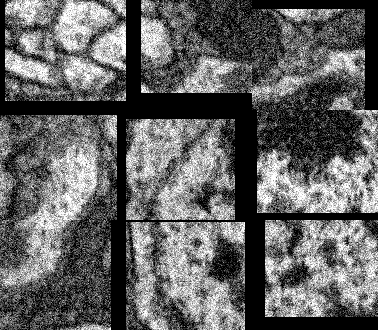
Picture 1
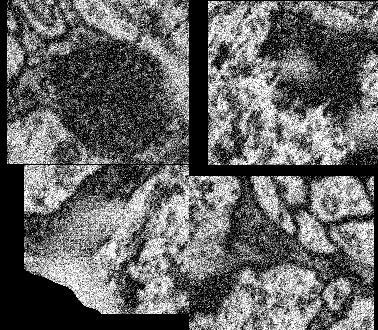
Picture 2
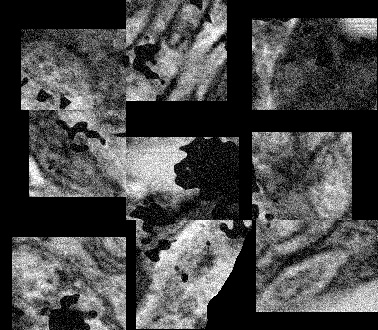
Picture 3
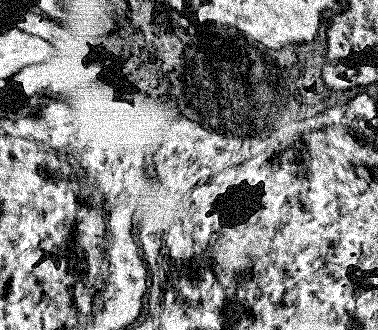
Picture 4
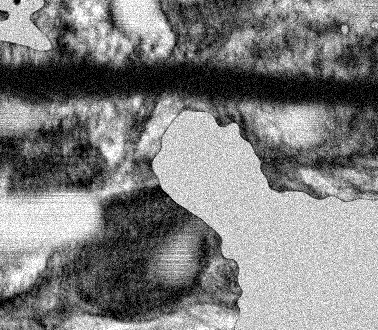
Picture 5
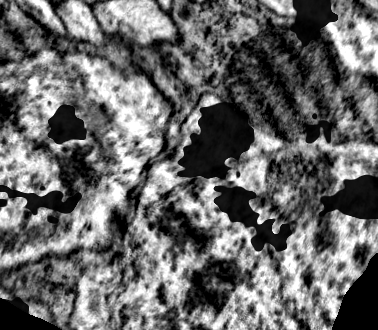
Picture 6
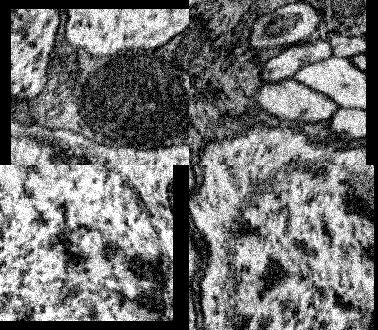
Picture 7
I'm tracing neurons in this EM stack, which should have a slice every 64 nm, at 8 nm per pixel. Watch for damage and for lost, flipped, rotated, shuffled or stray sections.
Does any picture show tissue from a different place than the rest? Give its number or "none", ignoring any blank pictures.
none

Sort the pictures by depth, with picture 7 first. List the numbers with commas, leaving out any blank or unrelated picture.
7, 4, 6, 5, 3, 2, 1

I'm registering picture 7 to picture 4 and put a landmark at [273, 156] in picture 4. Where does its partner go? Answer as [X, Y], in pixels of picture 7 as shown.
[92, 164]

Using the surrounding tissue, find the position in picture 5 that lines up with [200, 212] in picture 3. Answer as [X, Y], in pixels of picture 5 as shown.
[54, 156]

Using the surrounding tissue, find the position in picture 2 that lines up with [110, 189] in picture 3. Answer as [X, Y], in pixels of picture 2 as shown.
[119, 177]

